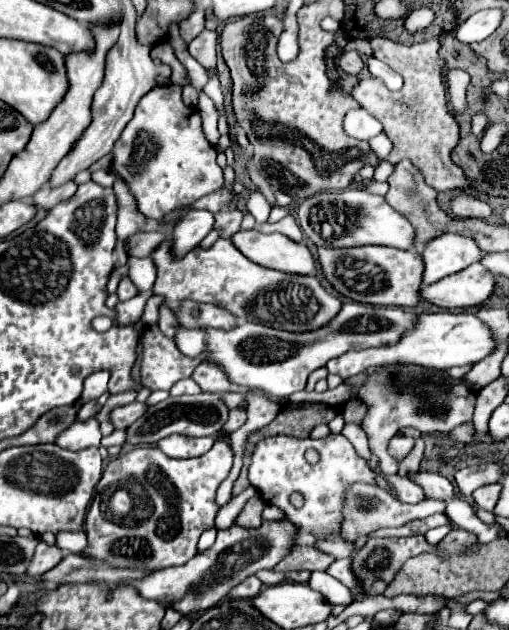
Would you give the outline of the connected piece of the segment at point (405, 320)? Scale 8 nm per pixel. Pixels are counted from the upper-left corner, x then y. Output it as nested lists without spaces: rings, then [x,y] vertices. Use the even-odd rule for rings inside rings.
[[[345,302],[333,320],[311,332],[285,332],[253,322],[237,324],[231,330],[185,328],[177,324],[175,344],[189,358],[197,358],[205,352],[203,362],[219,366],[233,384],[257,388],[269,396],[289,396],[303,390],[309,374],[317,368],[323,368],[331,358],[337,358],[349,350],[397,342],[397,338],[401,338],[401,334],[413,326],[413,318],[415,314],[405,312],[403,308]],[[257,340],[261,340],[261,346],[255,344]]]

